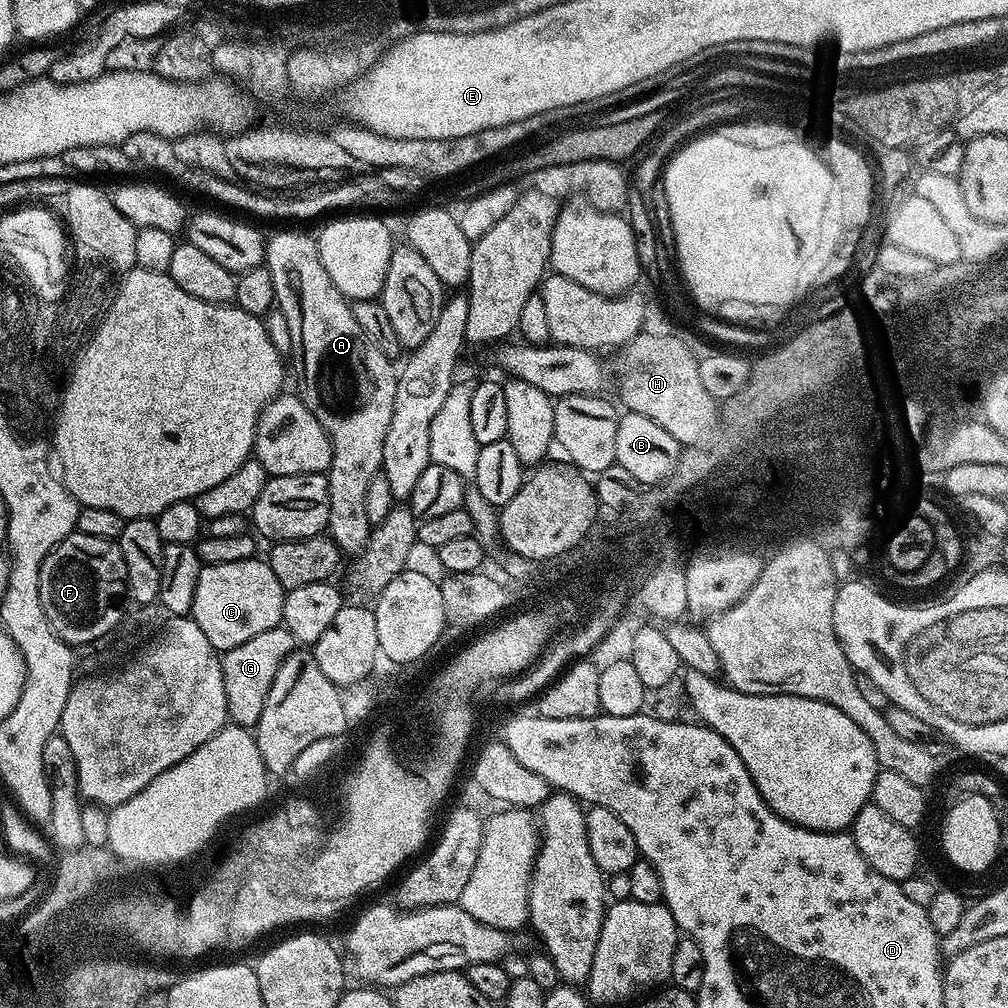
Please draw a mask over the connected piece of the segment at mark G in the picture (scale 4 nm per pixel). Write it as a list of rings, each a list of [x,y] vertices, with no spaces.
[[[281,626],[262,630],[250,642],[242,642],[242,646],[234,646],[234,650],[223,653],[222,682],[226,686],[226,702],[231,723],[242,728],[251,729],[262,714],[262,706],[266,706],[266,694],[270,694],[270,686],[274,686],[274,674],[278,674],[278,666],[297,647],[296,640]]]

